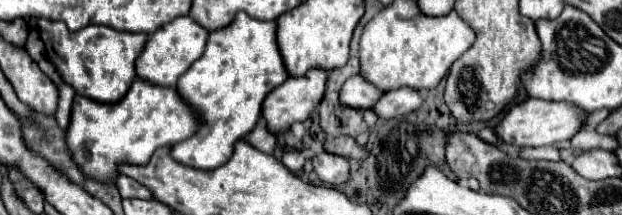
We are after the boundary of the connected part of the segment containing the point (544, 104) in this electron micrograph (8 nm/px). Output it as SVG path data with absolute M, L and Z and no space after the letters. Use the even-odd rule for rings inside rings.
M528 98L526 102L516 104L504 116L496 132L506 144L526 148L526 146L548 146L548 144L560 144L560 142L572 140L584 128L584 124L586 124L584 110L578 110L578 106L570 106L570 102L550 102L550 100Z

